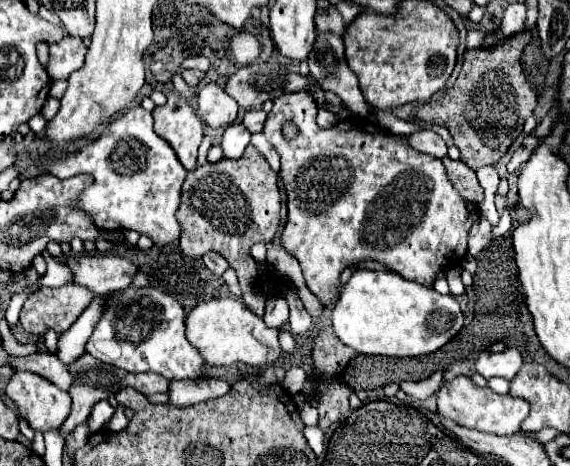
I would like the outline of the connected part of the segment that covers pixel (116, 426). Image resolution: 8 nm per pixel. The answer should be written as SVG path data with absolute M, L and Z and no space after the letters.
M117 409L113 417L107 423L107 427L112 432L119 432L127 426L129 419L124 414L123 409Z

